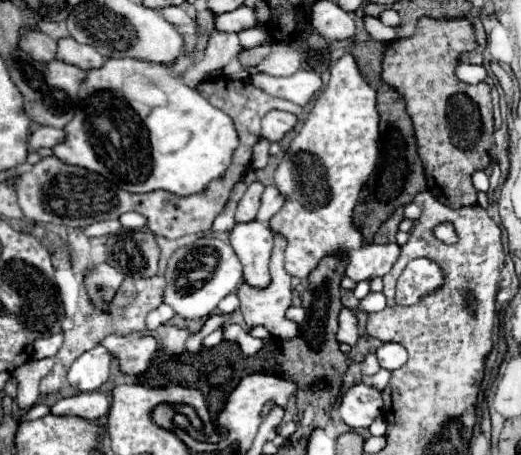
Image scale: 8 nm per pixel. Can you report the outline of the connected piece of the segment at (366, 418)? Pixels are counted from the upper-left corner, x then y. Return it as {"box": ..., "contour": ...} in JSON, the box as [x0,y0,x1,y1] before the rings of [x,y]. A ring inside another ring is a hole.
{"box":[340,384,382,428],"contour":[[[356,384],[352,386],[340,404],[342,420],[352,428],[370,428],[376,416],[382,414],[382,396],[378,390]]]}

